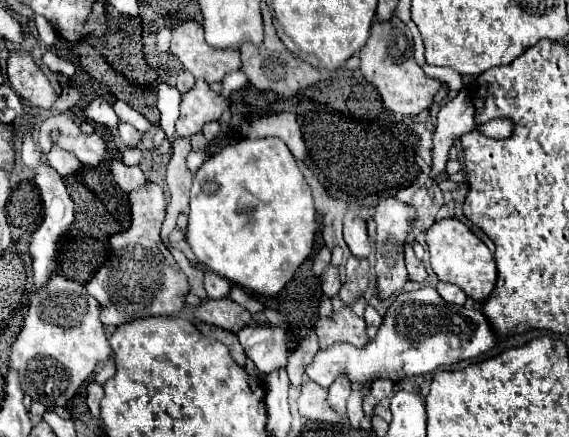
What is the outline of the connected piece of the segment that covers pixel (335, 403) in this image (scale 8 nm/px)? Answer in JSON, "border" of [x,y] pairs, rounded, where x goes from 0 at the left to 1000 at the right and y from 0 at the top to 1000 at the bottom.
{"border":[[[594,860],[594,870],[587,870],[587,879],[576,888],[576,924],[601,952],[608,952],[608,915],[615,906],[615,883],[615,870]]]}

